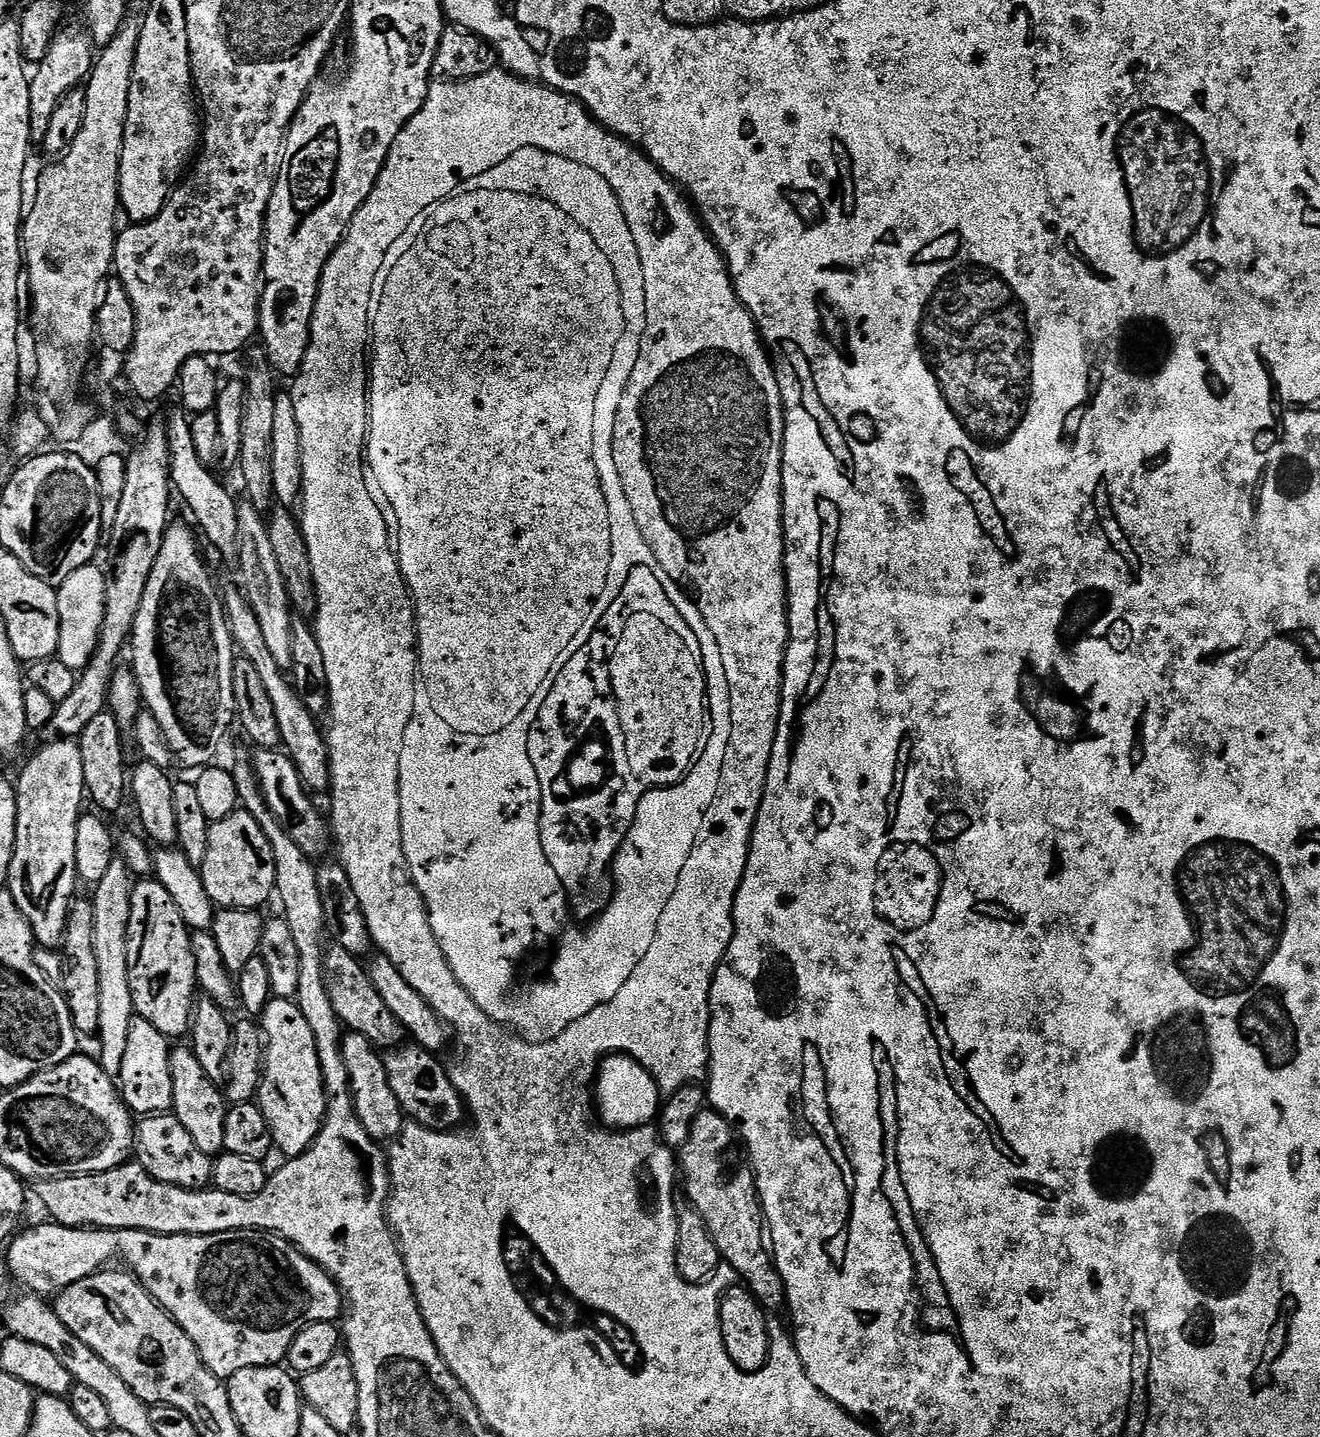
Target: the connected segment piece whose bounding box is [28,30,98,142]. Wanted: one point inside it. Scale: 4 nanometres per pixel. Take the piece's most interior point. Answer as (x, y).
(67, 64)

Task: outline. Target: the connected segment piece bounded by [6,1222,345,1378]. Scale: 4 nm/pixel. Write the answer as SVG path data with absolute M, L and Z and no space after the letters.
M47 1223L21 1231L6 1248L8 1269L27 1291L52 1298L66 1286L82 1282L82 1278L111 1265L108 1264L111 1260L125 1260L127 1271L135 1275L149 1296L194 1342L204 1365L221 1378L254 1366L283 1365L288 1359L290 1342L294 1342L301 1330L314 1322L339 1321L345 1307L340 1287L332 1281L332 1275L289 1240L272 1232L238 1230L205 1236L163 1236L137 1228L71 1228Z

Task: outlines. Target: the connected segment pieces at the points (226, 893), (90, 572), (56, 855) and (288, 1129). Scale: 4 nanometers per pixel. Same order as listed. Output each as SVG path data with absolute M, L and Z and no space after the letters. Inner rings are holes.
M237 810L226 818L214 820L208 826L206 858L199 864L200 877L210 894L213 904L220 910L260 910L263 904L273 899L276 890L274 850L270 850L270 838L262 834L262 826L249 812Z
M93 562L74 570L66 582L56 588L58 598L58 650L56 656L66 666L83 670L87 668L94 654L97 642L100 641L100 631L104 621L104 572L99 563Z
M52 738L52 741L50 741L49 744L42 745L41 748L25 762L24 769L20 772L20 777L15 777L14 787L16 790L16 845L14 846L14 854L12 855L12 861L10 862L6 890L14 898L18 910L22 910L26 922L30 922L32 933L36 936L36 944L39 945L39 947L59 949L64 943L66 918L70 914L72 901L77 895L76 884L78 885L78 877L76 875L76 859L74 858L74 842L76 841L78 822L82 815L82 809L80 809L80 807L83 806L84 800L86 804L84 779L82 778L82 750L80 749L79 743L72 738Z
M273 998L262 1013L262 1035L266 1041L266 1055L258 1103L270 1126L274 1147L288 1158L301 1156L316 1141L328 1105L314 1033L295 999Z

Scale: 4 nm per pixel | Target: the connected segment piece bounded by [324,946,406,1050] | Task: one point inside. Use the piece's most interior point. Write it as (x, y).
(360, 1008)

